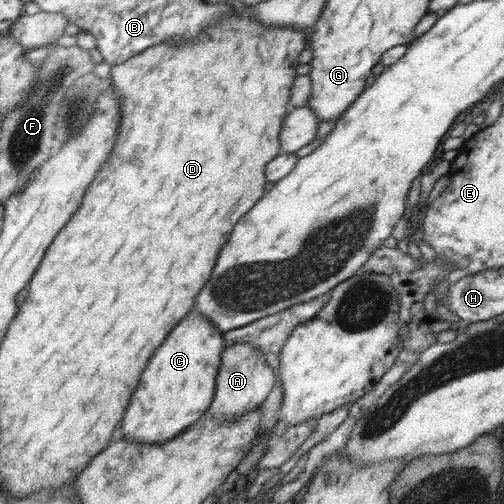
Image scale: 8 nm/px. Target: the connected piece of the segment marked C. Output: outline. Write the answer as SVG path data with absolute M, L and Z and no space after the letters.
M194 309L167 334L143 368L123 414L118 436L137 444L159 444L179 436L207 410L215 395L223 332Z

